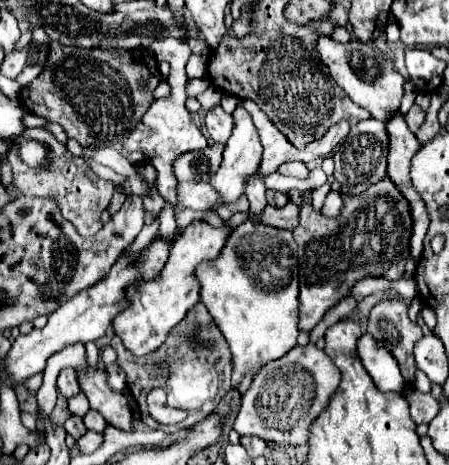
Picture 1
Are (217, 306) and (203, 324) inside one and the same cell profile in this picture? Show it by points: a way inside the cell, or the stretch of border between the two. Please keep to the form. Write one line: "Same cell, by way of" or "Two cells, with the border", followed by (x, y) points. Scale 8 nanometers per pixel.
Two cells, with the border (201, 301), (208, 309), (210, 316), (214, 319), (224, 338), (228, 341), (231, 352)

